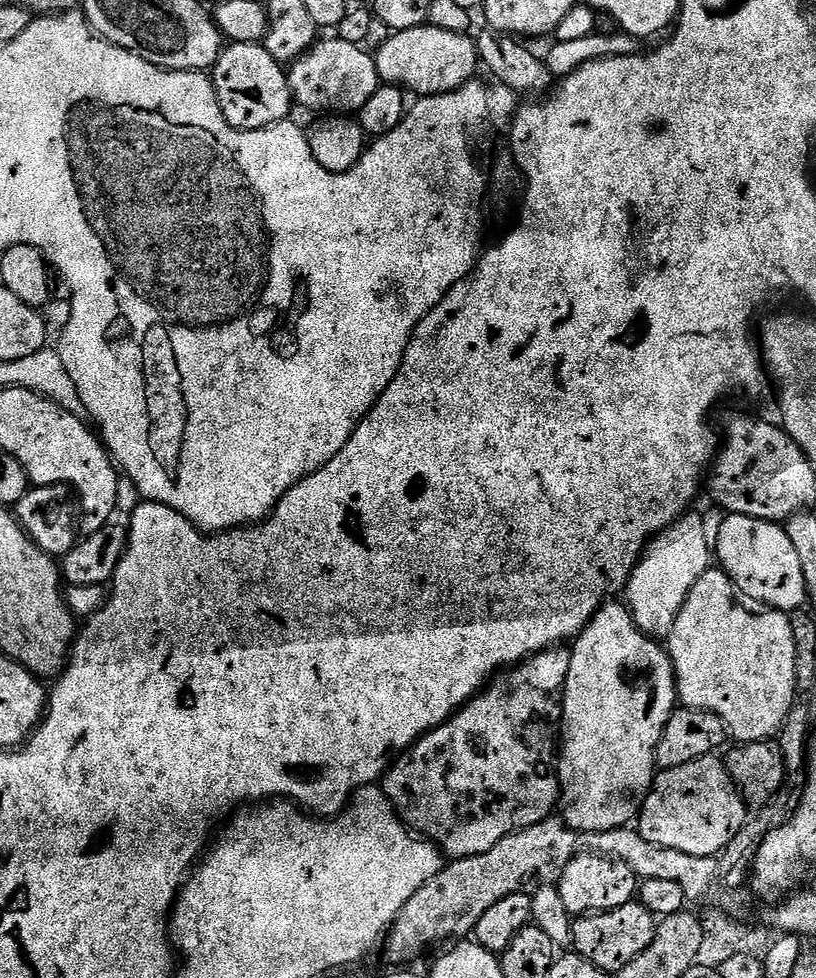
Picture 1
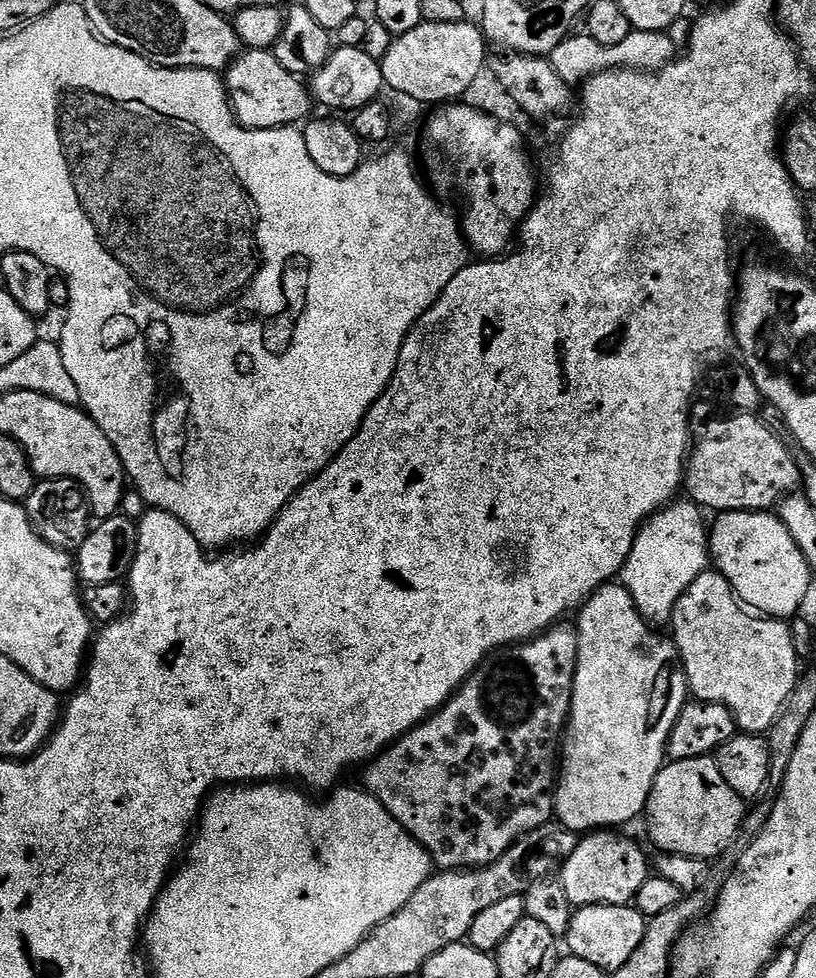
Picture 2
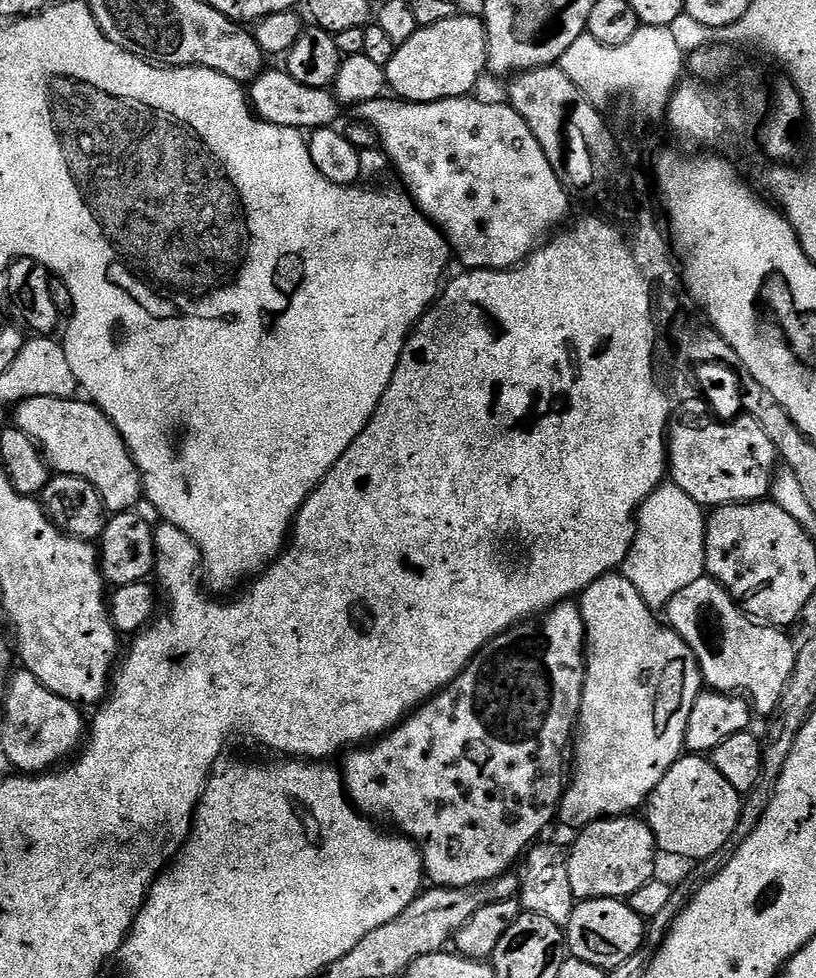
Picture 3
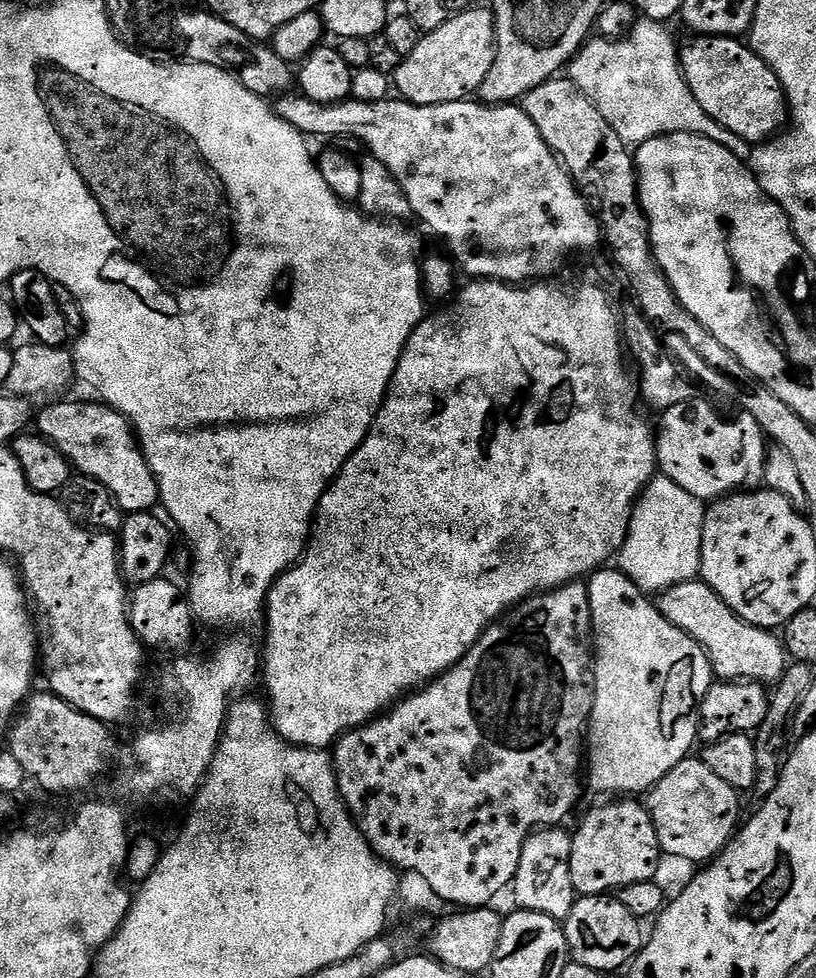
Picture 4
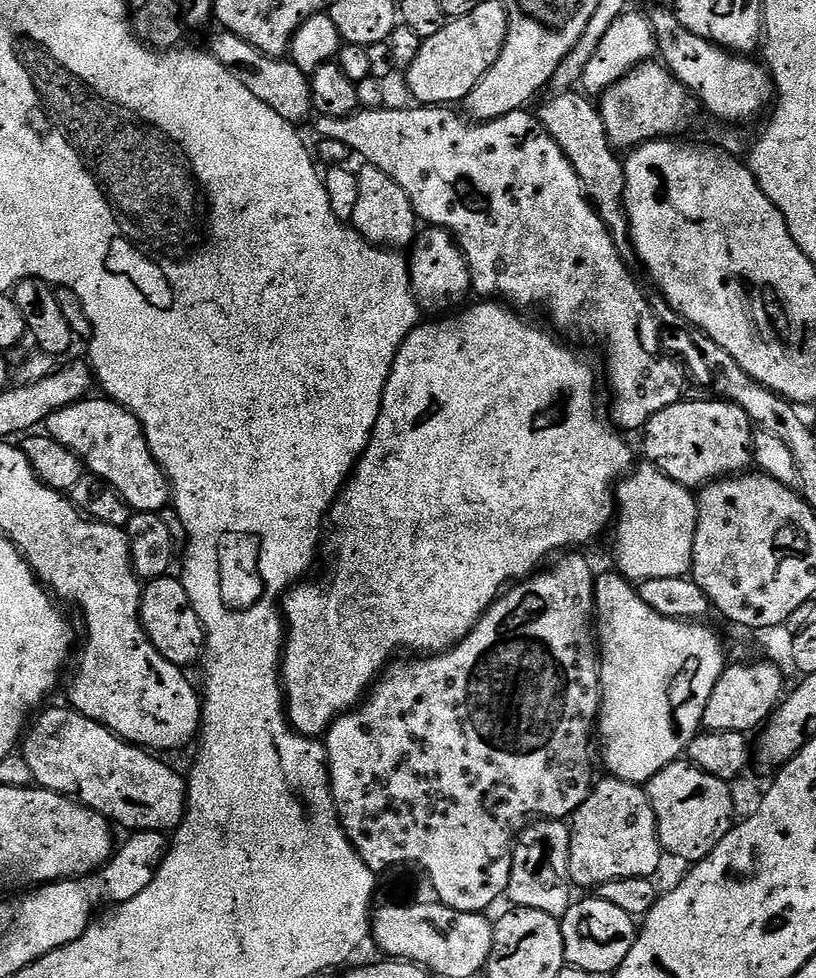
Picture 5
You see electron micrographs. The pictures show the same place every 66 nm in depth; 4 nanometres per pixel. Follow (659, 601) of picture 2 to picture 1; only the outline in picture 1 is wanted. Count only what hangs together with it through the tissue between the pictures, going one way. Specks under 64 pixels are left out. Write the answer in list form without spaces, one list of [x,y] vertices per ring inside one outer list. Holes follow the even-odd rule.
[[[689,510],[661,532],[655,540],[649,540],[640,556],[626,589],[626,603],[636,625],[653,638],[666,638],[674,630],[674,618],[682,610],[682,602],[690,594],[694,582],[702,578],[714,560],[710,547],[710,528],[704,525],[696,510]]]

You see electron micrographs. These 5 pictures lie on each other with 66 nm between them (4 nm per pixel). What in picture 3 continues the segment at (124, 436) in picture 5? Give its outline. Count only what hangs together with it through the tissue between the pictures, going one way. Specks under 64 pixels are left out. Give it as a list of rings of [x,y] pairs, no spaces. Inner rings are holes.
[[[30,398],[23,400],[14,408],[15,427],[21,428],[43,452],[49,469],[61,476],[81,476],[98,490],[105,509],[109,513],[130,512],[142,499],[144,484],[140,480],[140,471],[118,430],[113,426],[110,417],[96,404],[84,398],[63,400],[62,398]]]

